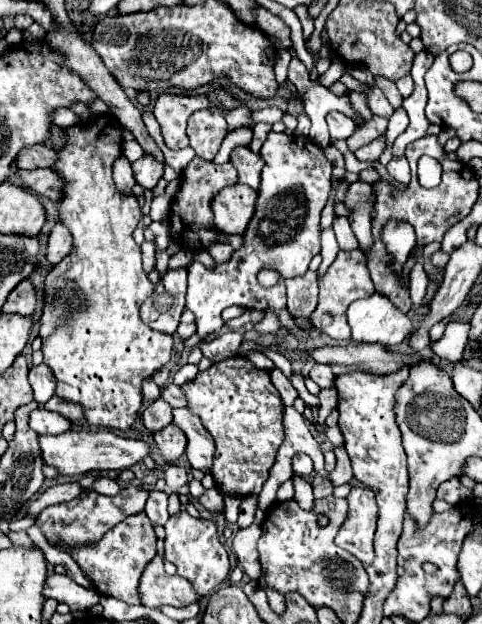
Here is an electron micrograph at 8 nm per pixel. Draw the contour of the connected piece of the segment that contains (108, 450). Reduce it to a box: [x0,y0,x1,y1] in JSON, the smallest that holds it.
[39,431,151,475]

